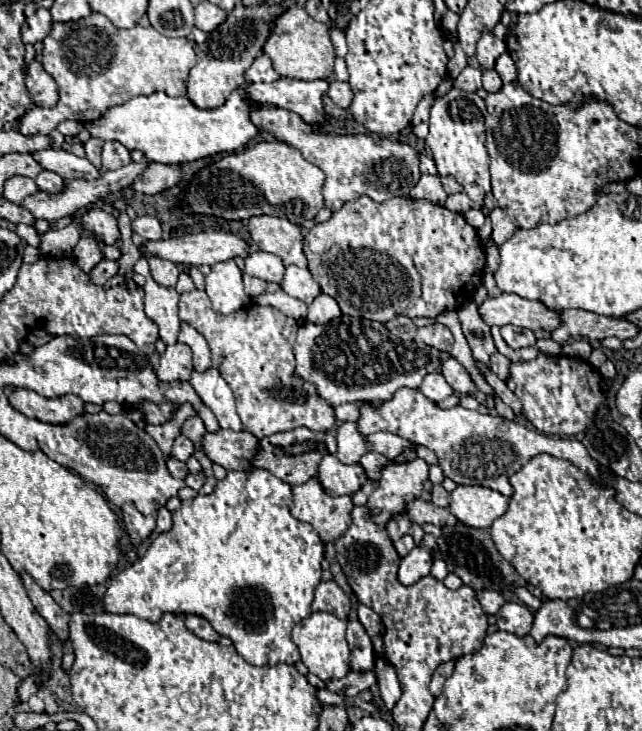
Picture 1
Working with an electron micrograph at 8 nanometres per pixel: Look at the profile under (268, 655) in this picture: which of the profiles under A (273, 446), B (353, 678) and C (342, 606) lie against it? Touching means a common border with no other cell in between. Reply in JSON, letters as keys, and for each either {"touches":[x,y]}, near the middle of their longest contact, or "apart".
{"A":{"touches":[273,475]},"B":"apart","C":{"touches":[313,596]}}

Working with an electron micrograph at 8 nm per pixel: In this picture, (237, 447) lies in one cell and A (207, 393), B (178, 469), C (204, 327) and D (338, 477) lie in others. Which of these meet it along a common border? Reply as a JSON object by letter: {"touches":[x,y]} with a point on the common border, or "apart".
{"A":{"touches":[231,429]},"B":"apart","C":{"touches":[251,433]},"D":"apart"}

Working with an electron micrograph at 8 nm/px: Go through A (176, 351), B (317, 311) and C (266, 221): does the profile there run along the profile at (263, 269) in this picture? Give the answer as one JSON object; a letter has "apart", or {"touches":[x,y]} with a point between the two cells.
{"A":"apart","B":"apart","C":{"touches":[271,253]}}

